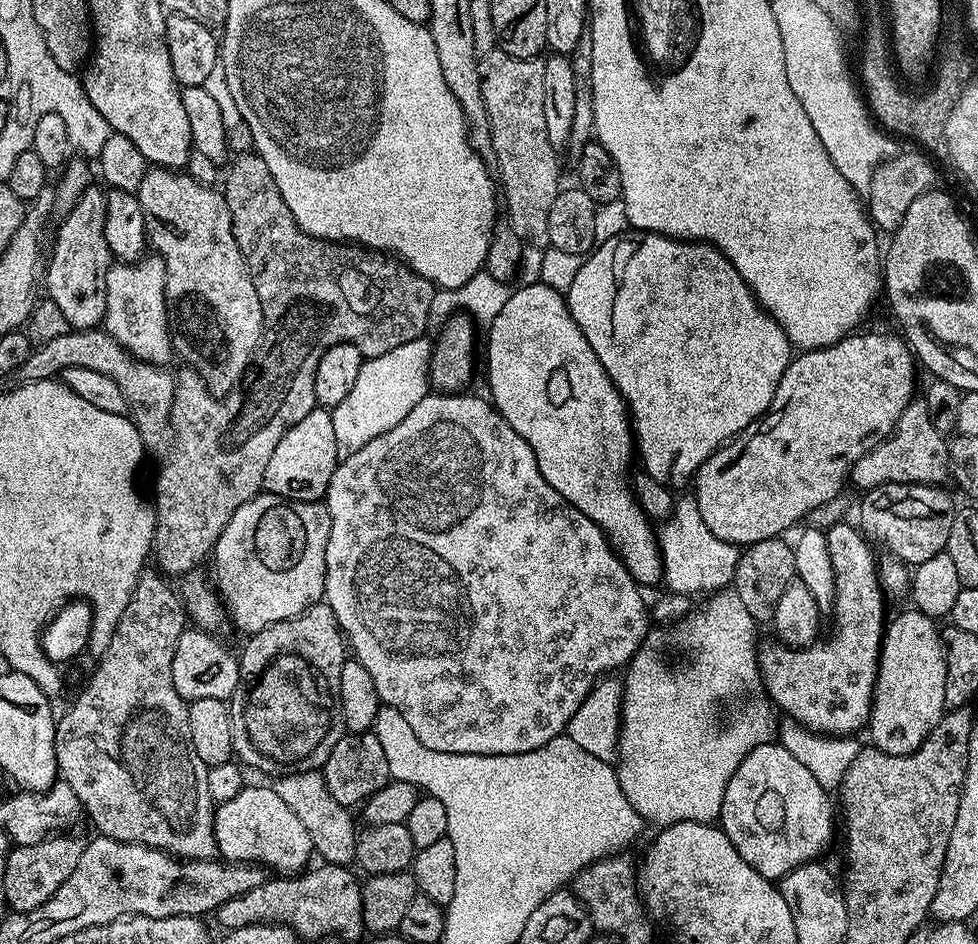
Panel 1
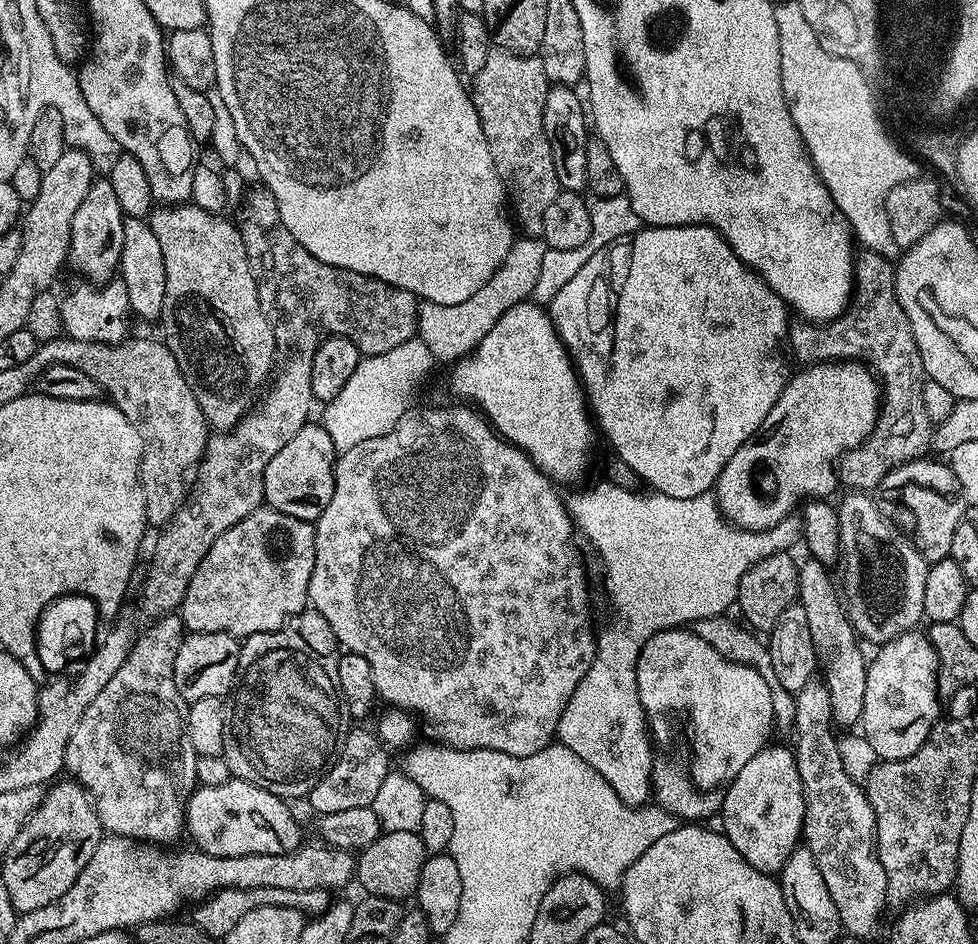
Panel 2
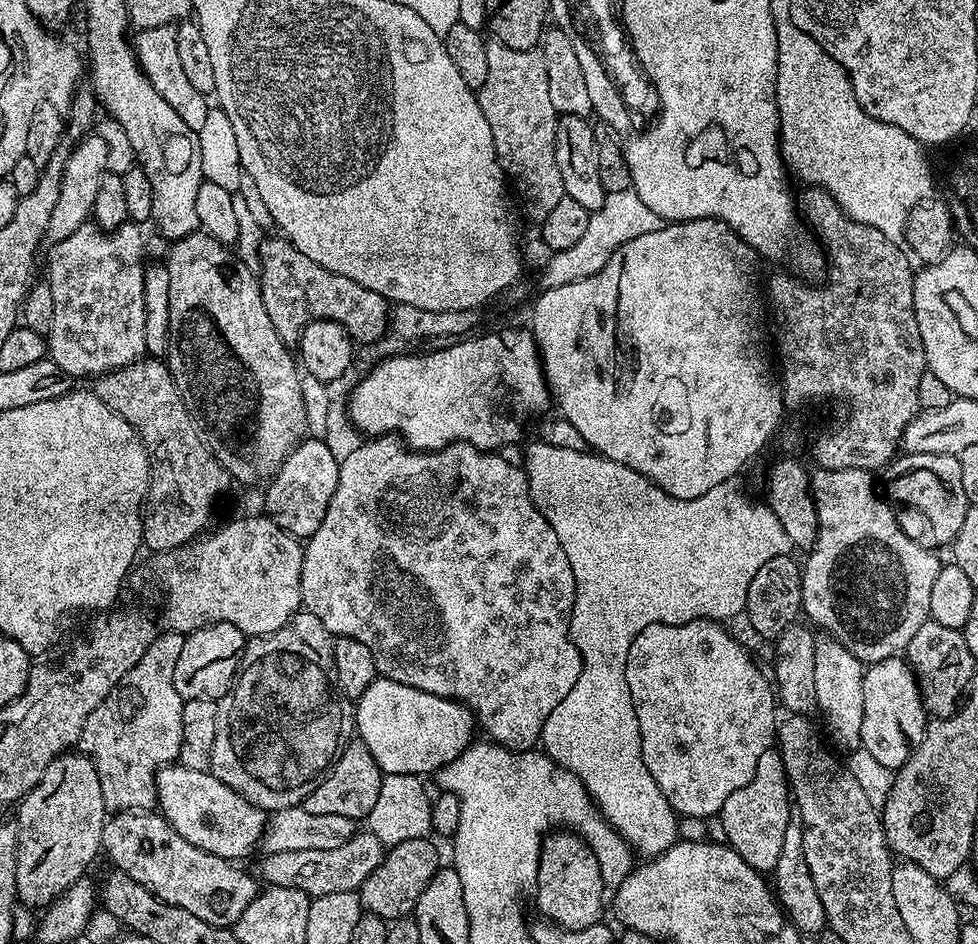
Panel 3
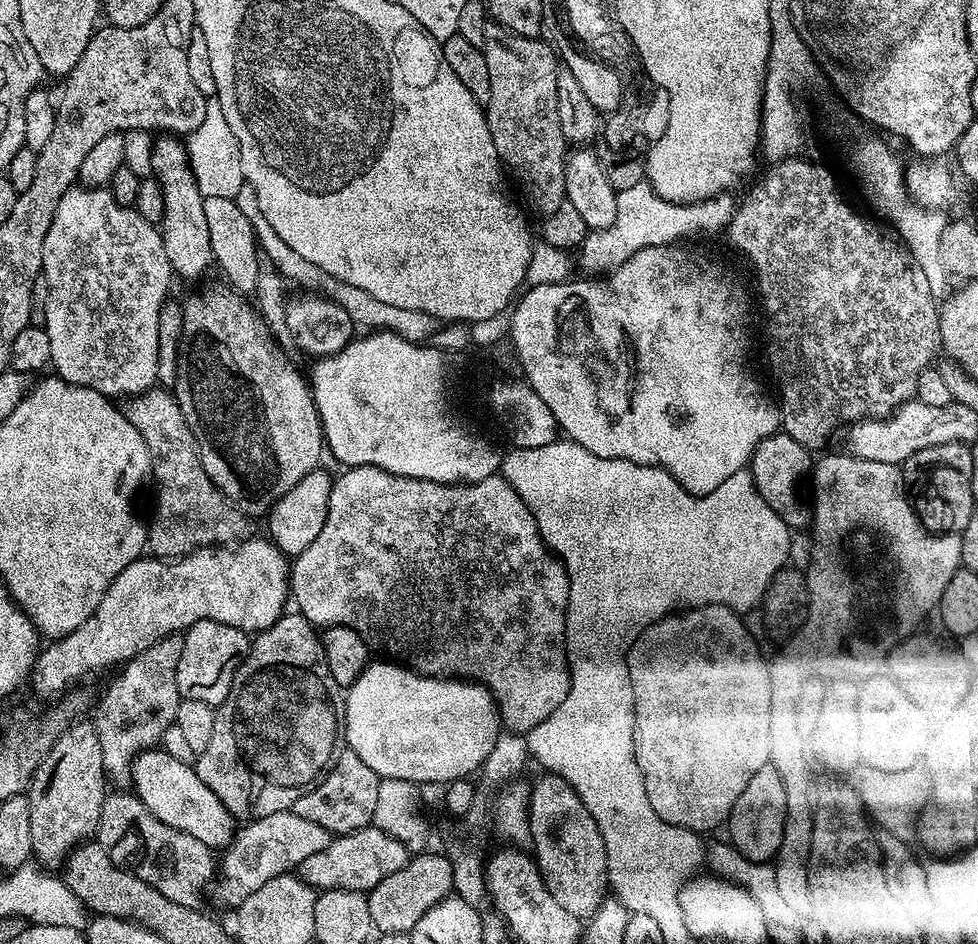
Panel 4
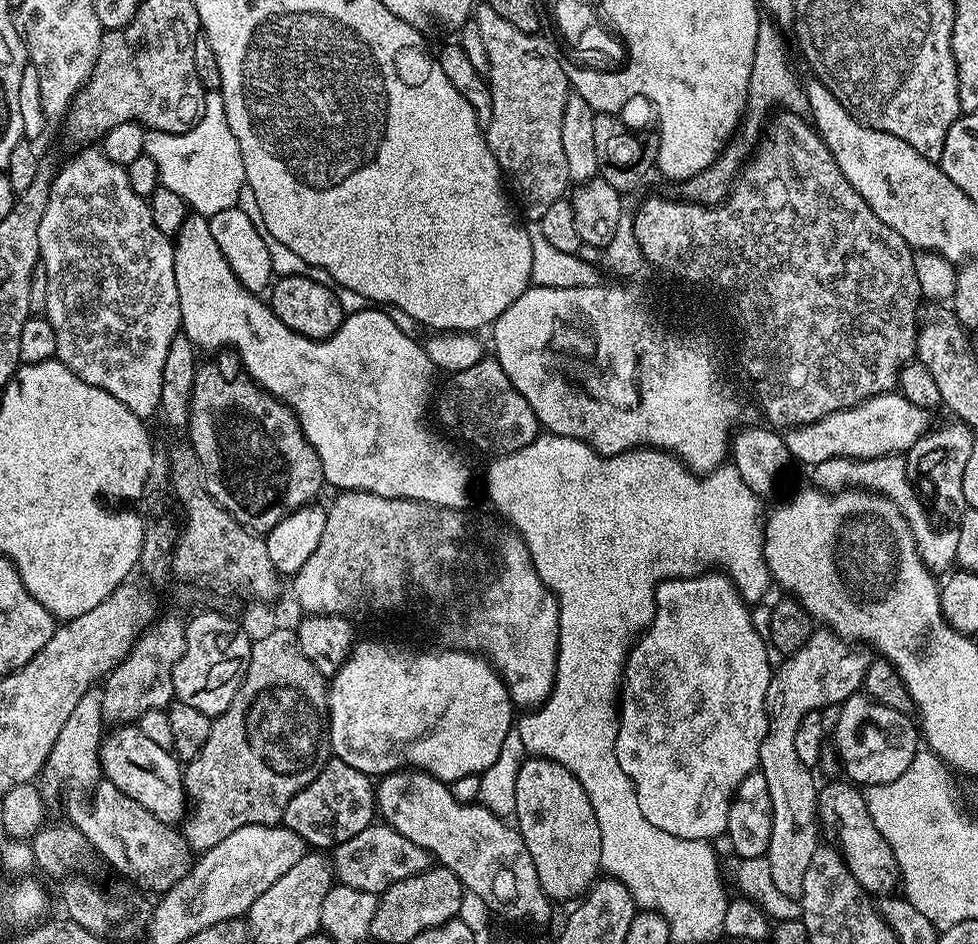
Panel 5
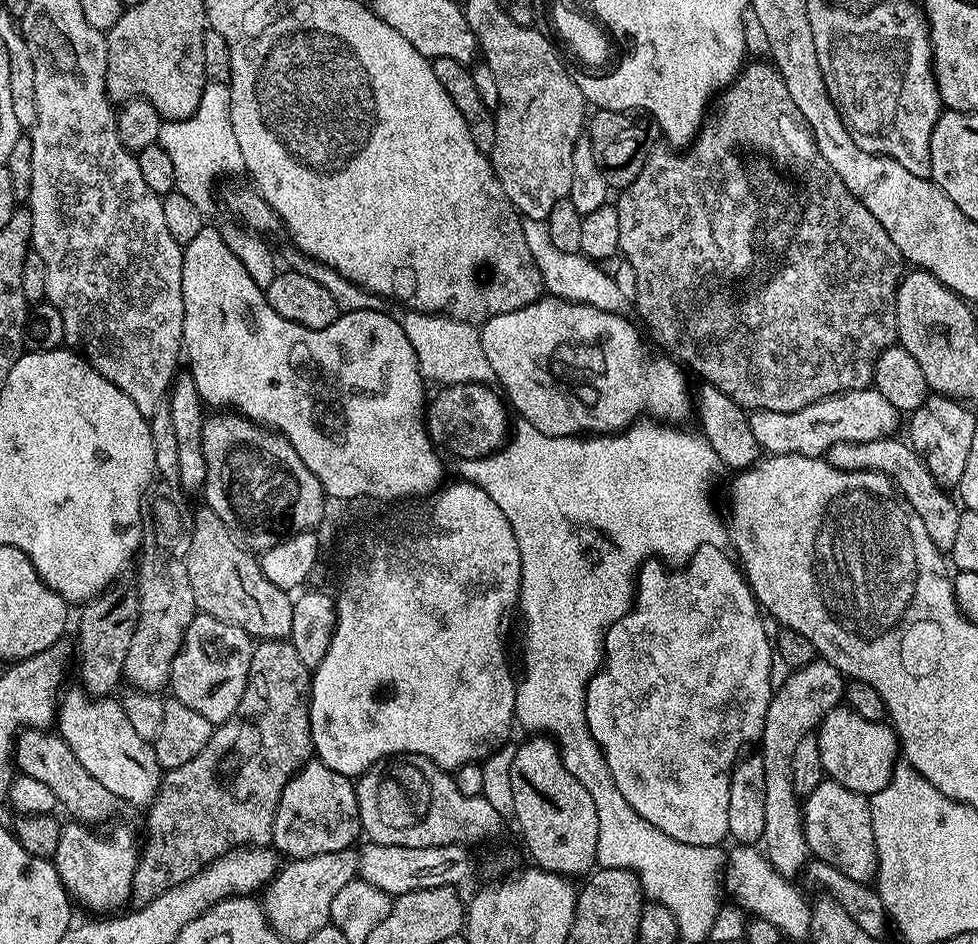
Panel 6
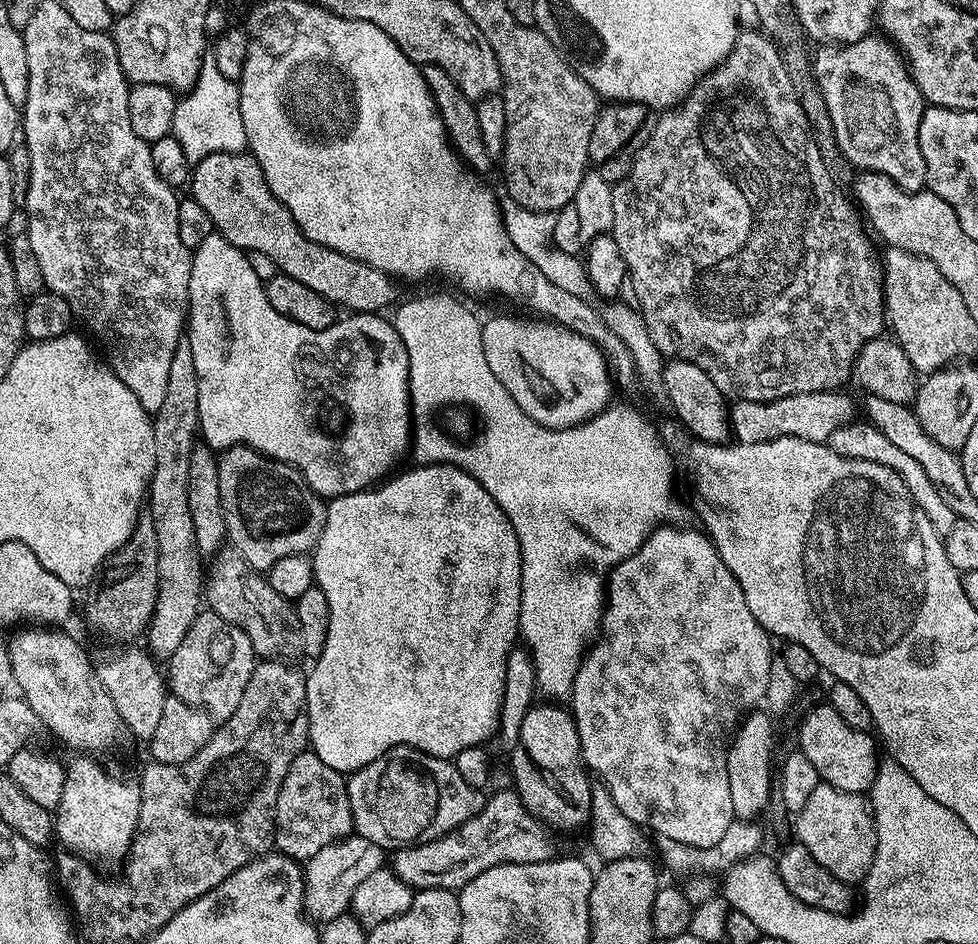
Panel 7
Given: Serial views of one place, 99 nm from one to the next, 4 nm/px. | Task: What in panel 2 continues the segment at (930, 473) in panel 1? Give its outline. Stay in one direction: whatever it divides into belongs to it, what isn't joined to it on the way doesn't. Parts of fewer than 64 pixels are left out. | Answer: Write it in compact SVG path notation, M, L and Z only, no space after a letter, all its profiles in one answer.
M861 251L854 260L854 287L852 298L848 301L848 309L838 318L827 322L796 323L789 327L786 344L791 355L793 352L801 360L799 362L801 365L855 360L867 364L876 379L880 381L882 389L880 413L872 433L857 448L845 452L838 461L838 480L843 487L845 484L845 489L865 494L871 493L879 489L884 476L895 465L923 457L927 453L924 451L929 451L934 431L933 422L930 418L926 418L926 409L922 407L922 386L926 379L922 354L918 350L918 342L914 342L914 330L910 330L906 310L902 310L896 297L896 270L893 261L887 260L882 254Z

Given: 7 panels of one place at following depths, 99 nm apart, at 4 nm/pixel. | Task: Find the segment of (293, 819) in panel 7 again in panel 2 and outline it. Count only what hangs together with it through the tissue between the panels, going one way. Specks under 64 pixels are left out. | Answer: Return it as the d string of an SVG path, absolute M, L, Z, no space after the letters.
M356 726L356 729L352 733L345 735L342 740L342 747L339 749L338 755L335 757L334 763L325 771L324 775L320 777L320 781L314 786L314 790L310 790L306 797L306 803L316 811L316 814L325 816L326 814L338 814L338 810L358 810L359 808L371 808L374 798L377 797L378 789L381 788L382 780L386 778L390 771L390 765L388 765L388 754L389 749L382 743L380 737L375 731L370 730L367 732L366 729L360 728L364 726Z

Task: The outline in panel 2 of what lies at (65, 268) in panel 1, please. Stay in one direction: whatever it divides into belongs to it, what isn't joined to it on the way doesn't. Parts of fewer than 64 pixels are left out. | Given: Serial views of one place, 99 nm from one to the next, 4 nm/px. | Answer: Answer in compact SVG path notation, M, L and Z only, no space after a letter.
M106 178L93 179L90 190L86 190L86 198L82 198L82 206L78 206L78 214L74 214L74 222L70 222L70 240L68 242L67 267L76 272L85 272L85 277L96 282L107 282L117 275L122 254L122 226L126 217L122 206L118 206L118 197L114 194L114 186Z

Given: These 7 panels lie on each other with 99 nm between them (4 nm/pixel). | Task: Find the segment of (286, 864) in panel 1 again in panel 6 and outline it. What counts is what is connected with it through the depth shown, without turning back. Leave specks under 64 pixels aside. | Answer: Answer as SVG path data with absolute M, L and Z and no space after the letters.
M80 686L67 692L58 700L58 734L74 750L74 758L125 805L151 805L160 789L162 769L155 747L130 726L123 703L112 696L89 698Z

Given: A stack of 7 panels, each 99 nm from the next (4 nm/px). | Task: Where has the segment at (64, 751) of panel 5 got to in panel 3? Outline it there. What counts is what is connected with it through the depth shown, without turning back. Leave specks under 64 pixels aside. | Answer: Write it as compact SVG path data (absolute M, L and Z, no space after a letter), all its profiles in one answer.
M69 750L54 758L46 766L46 774L34 790L19 801L14 817L18 825L18 846L16 847L16 899L24 907L45 909L55 900L59 900L70 885L76 884L85 875L92 859L102 852L100 839L104 833L106 809L102 798L102 782L94 762L79 750Z

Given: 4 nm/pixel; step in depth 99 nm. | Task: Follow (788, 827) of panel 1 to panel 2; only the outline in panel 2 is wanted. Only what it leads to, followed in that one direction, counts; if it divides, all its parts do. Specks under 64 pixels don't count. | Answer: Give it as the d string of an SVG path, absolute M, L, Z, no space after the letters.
M765 746L723 789L724 804L722 800L722 812L724 808L724 825L722 831L729 842L742 854L754 870L769 874L779 873L780 868L790 858L790 854L801 843L804 830L804 795L802 794L802 780L798 778L798 766L796 756L792 753L791 747L772 748Z

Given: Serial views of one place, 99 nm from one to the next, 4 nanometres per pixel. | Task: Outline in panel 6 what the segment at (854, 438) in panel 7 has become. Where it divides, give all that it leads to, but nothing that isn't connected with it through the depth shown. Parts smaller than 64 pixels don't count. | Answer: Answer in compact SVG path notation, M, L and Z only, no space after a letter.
M895 435L883 436L872 442L834 442L826 453L830 466L847 472L882 472L891 478L893 484L900 490L900 495L926 522L926 534L930 534L930 542L940 549L941 553L951 553L954 546L955 533L958 530L958 518L962 508L955 499L947 496L945 489L935 480L928 469L923 455L915 452L907 439L896 440Z

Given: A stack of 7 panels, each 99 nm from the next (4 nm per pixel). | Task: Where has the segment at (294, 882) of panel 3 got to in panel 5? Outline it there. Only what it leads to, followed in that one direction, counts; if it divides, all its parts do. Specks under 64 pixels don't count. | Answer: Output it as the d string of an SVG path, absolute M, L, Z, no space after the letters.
M374 822L366 830L362 830L362 834L354 834L354 838L337 844L331 849L330 859L335 879L339 883L354 890L377 894L394 886L394 882L402 882L402 878L422 874L430 867L430 854L426 849L410 842L410 838L402 838L402 834L383 822Z

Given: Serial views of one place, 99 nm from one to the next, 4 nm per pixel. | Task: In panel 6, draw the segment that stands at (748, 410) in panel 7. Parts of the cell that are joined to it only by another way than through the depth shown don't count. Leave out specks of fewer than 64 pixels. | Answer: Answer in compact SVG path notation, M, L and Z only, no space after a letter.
M869 386L867 388L855 388L852 392L840 392L836 396L827 396L822 398L818 402L814 402L808 406L802 406L802 410L794 410L793 412L771 412L770 410L756 410L749 415L748 422L750 424L750 430L754 430L754 438L758 438L760 448L768 454L773 456L785 456L786 454L802 454L804 456L815 456L817 458L823 457L829 450L830 446L834 446L834 442L872 442L883 436L891 436L897 430L896 427L901 427L902 414L899 410L892 405L886 398L882 398L882 394L878 394L878 390L875 386Z

